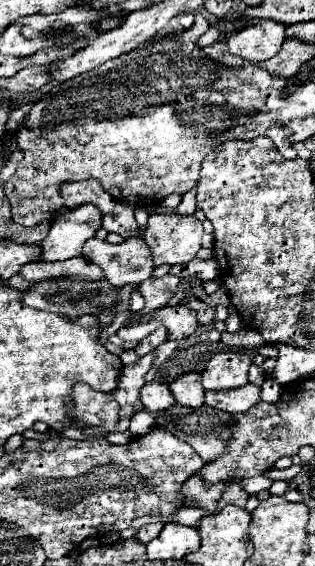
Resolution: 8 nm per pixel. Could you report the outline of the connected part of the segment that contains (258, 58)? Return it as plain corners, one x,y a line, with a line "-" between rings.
260,19
232,33
228,37
228,47
232,55
238,55
250,63
262,63
280,51
284,39
286,39
284,23

